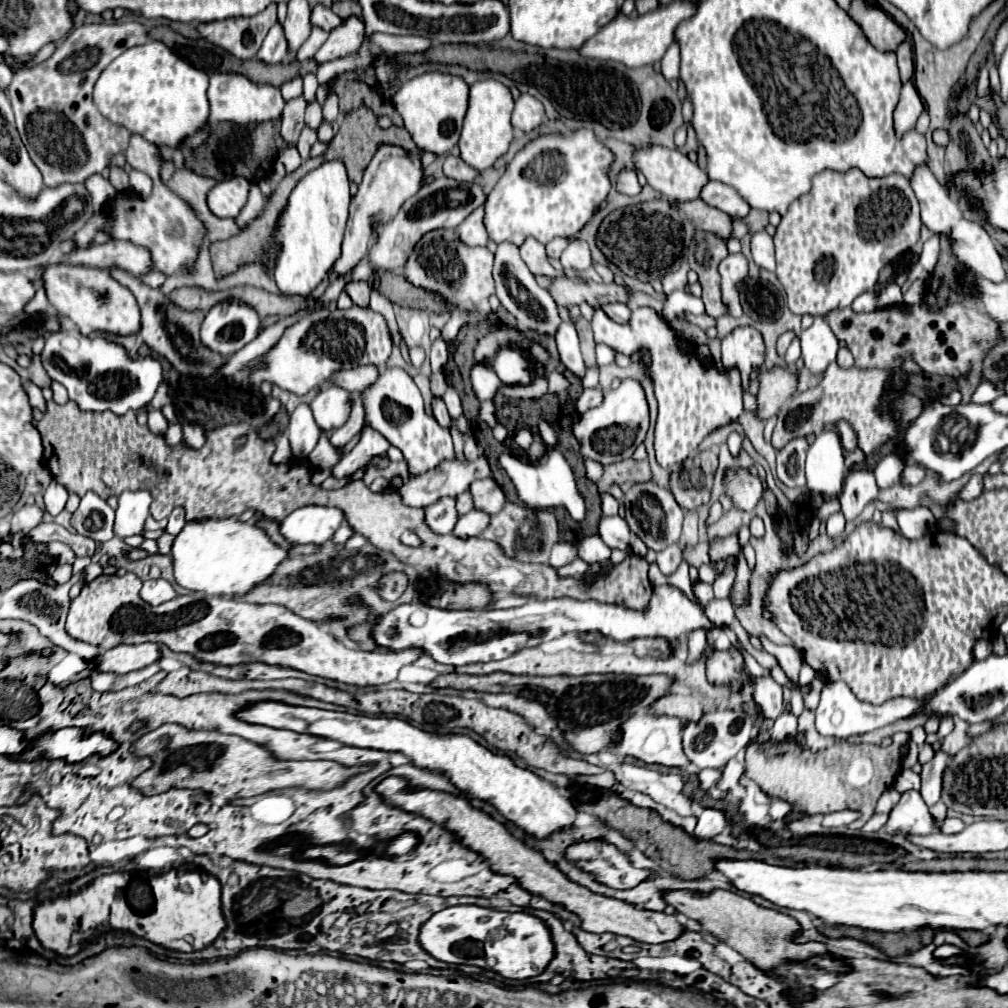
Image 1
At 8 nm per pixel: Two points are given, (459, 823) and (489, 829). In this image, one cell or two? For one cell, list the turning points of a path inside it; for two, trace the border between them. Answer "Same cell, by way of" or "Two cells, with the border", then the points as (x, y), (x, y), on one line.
Same cell, by way of (474, 828)

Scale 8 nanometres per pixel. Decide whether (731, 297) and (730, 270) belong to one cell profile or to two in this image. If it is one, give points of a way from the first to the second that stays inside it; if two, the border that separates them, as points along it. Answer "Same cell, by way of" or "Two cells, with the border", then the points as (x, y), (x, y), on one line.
Same cell, by way of (727, 283)

